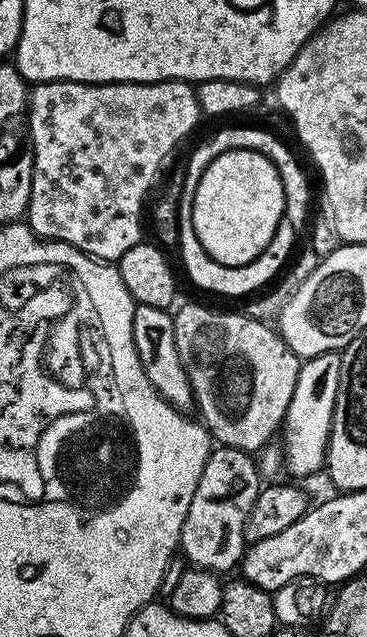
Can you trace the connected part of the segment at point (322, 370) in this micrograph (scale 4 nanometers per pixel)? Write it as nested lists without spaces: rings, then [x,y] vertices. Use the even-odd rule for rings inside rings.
[[[328,351],[304,360],[299,369],[295,393],[285,414],[283,424],[283,467],[293,475],[313,475],[325,467],[325,454],[329,452],[329,434],[333,410],[339,389],[341,356]]]

